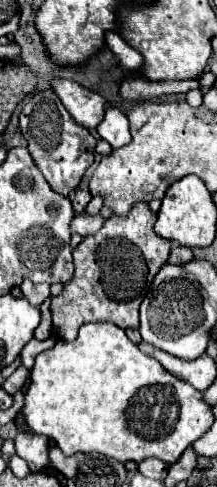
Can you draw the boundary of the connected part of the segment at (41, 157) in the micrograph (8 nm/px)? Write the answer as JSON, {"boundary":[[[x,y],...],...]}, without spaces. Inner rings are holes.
{"boundary":[[[39,90],[31,94],[31,98],[21,108],[19,128],[29,142],[33,162],[37,164],[45,180],[55,192],[69,196],[79,186],[85,170],[93,164],[95,138],[91,136],[91,132],[87,128],[81,128],[81,124],[77,124],[69,116],[53,90]]]}

